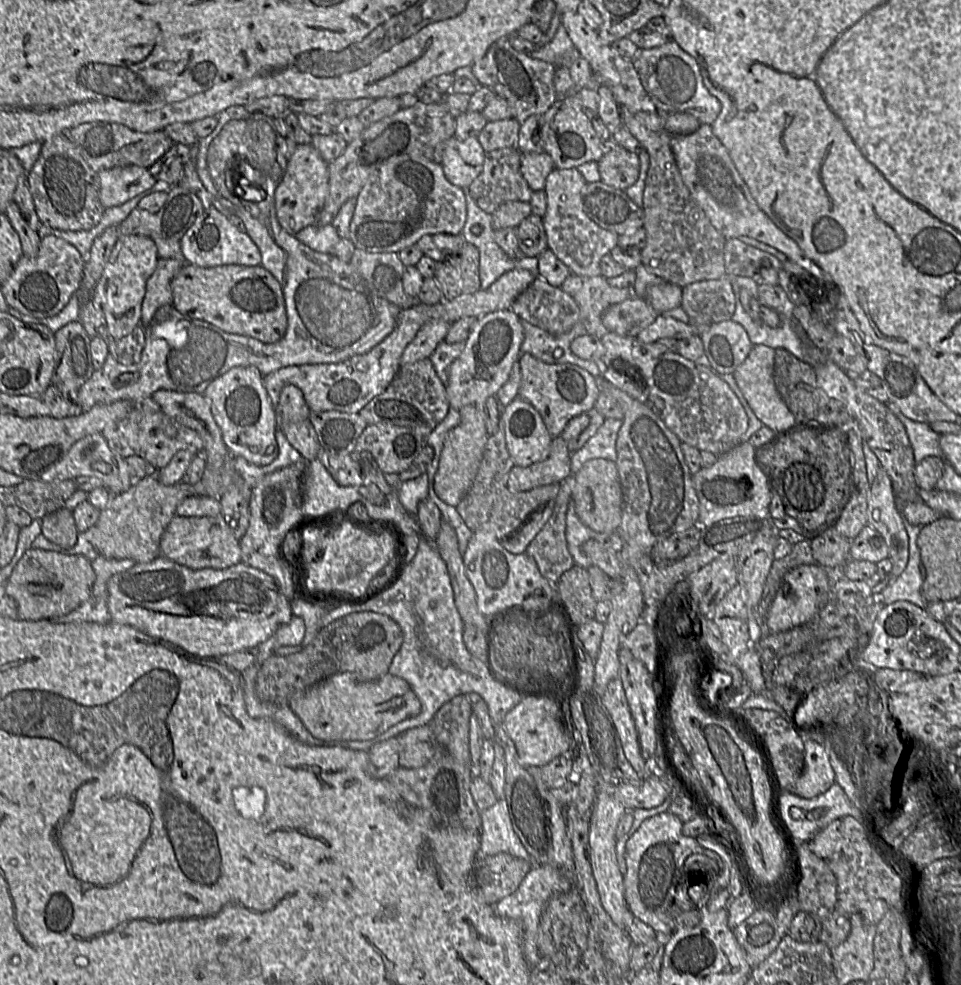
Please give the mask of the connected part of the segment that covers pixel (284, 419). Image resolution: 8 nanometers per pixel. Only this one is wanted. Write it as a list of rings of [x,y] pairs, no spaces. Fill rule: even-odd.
[[[290,384],[281,390],[275,411],[283,432],[284,424],[308,420],[311,412],[301,390]]]

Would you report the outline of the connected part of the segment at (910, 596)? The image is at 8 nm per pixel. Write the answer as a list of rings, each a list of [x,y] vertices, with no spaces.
[[[906,522],[906,528],[909,535],[909,561],[907,566],[893,584],[889,584],[881,593],[873,595],[873,602],[881,602],[887,605],[895,601],[907,601],[925,609],[928,602],[921,594],[925,570],[916,544],[921,527]]]

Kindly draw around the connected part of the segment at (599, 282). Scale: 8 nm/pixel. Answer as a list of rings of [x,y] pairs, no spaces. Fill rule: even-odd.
[[[571,273],[560,287],[576,301],[580,311],[580,322],[584,325],[587,334],[599,339],[609,332],[602,323],[602,314],[607,308],[629,298],[641,298],[634,296],[633,287],[632,289],[613,287],[602,275],[587,277]]]

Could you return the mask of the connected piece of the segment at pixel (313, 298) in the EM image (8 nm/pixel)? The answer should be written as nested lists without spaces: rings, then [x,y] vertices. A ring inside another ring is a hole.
[[[244,106],[229,107],[220,112],[217,119],[218,124],[214,131],[198,140],[196,172],[210,196],[211,205],[223,215],[235,216],[241,220],[241,229],[259,248],[261,266],[281,285],[287,316],[286,332],[275,343],[263,343],[249,336],[227,333],[206,321],[192,319],[171,305],[162,306],[156,311],[151,323],[144,327],[146,342],[138,363],[120,364],[109,353],[102,368],[95,370],[78,388],[78,398],[83,412],[96,404],[110,404],[119,400],[129,400],[135,404],[158,390],[203,394],[212,381],[238,366],[254,366],[265,376],[290,366],[344,362],[369,352],[396,326],[402,309],[372,293],[349,262],[328,253],[312,250],[280,226],[275,210],[275,190],[290,158],[288,134],[287,137],[281,134],[272,117],[262,113],[249,113]]]

